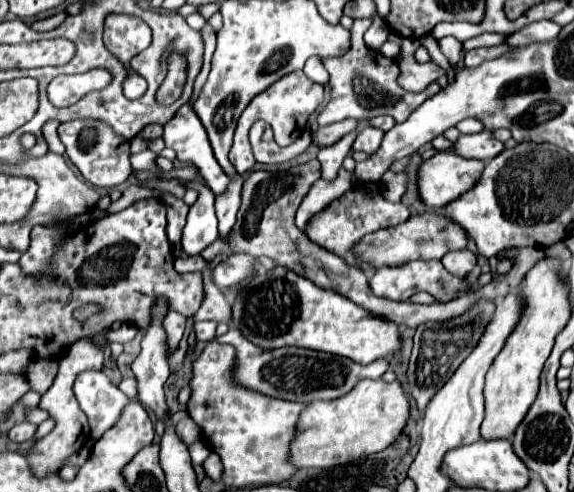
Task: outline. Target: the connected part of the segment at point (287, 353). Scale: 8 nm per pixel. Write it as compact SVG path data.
M231 328L227 334L219 336L217 342L227 342L235 348L235 368L233 368L233 380L239 386L245 386L247 390L257 390L271 398L291 400L307 404L311 400L335 400L345 396L359 380L363 378L381 378L385 370L389 368L387 358L379 358L377 362L371 362L369 366L361 366L349 358L307 350L307 348L277 348L277 350L263 350L255 344L251 344L243 334L235 328Z

